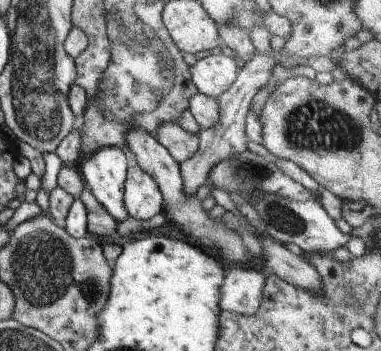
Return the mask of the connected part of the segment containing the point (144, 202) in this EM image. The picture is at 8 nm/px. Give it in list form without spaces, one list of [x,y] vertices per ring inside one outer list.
[[[130,163],[123,182],[123,199],[127,216],[148,220],[163,210],[163,198],[156,183],[136,163]]]

